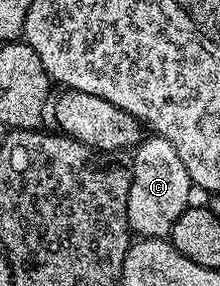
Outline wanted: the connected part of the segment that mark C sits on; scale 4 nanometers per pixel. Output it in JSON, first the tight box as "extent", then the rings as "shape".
{"extent":[128,136,192,239],"shape":[[[150,136],[133,151],[130,191],[128,192],[128,224],[139,239],[166,238],[172,224],[191,205],[190,178],[192,172],[184,168],[184,160],[176,156],[176,148],[167,138]]]}

